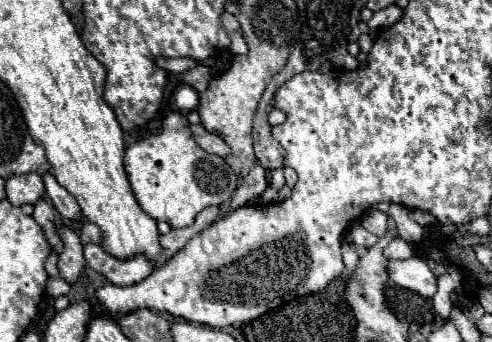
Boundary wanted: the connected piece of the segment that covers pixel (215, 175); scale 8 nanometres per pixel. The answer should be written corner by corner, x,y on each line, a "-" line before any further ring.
174,111
164,117
158,133
126,149
124,167
140,207
156,221
166,221
172,227
188,227
194,223
198,211
210,205
222,205
238,187
238,177
228,163
200,149
192,137
188,119

